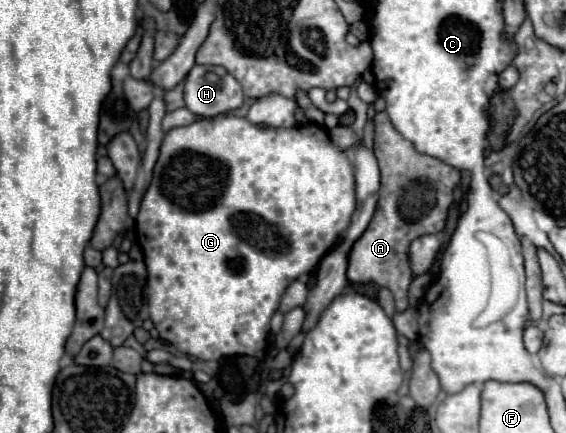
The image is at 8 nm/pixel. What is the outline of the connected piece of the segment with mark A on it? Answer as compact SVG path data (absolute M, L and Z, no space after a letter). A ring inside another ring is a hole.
M385 111L375 115L375 157L381 169L379 203L367 231L357 239L357 243L351 249L347 277L351 283L371 281L381 287L387 287L395 297L397 311L405 311L409 305L407 289L413 281L413 273L407 261L409 243L421 235L435 235L445 227L447 209L453 201L453 189L459 185L461 173L439 159L417 153L413 145L393 129ZM425 179L431 185L437 183L437 205L431 211L399 211L399 197L403 195L405 187L415 181L423 183Z

